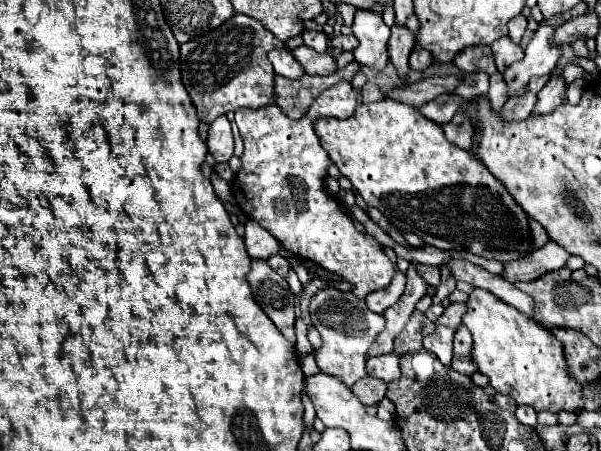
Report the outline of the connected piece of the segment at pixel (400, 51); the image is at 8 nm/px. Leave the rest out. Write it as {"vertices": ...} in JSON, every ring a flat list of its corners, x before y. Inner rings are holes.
{"vertices":[[393,25,391,27,391,37,389,37,389,45,387,45,387,51,389,51,389,59,393,61,397,73,401,79,407,79,407,73,409,73,409,53,415,45,415,35,407,29,407,27,401,27,401,25]]}

